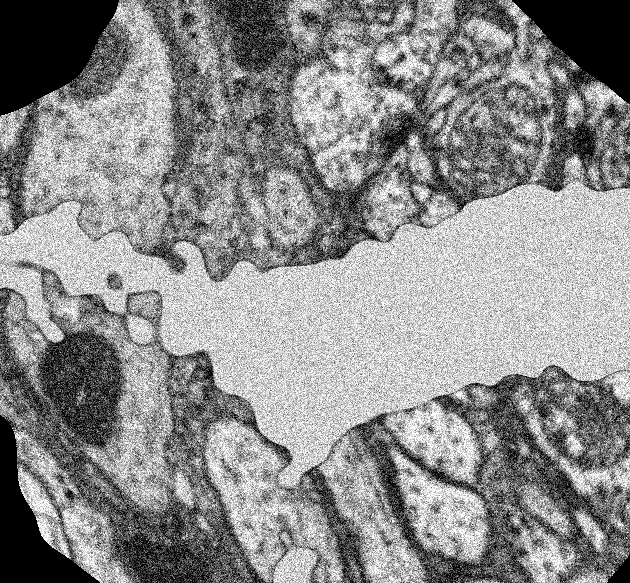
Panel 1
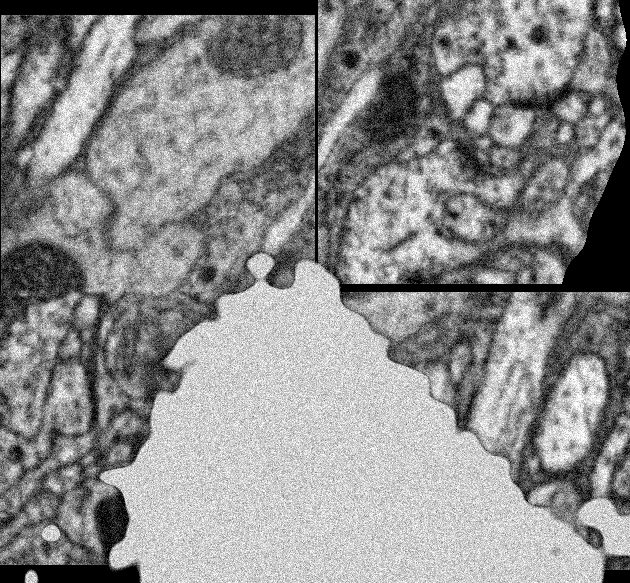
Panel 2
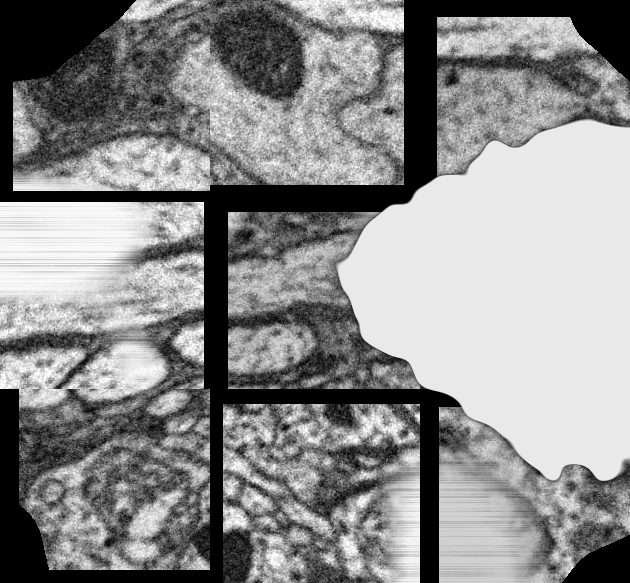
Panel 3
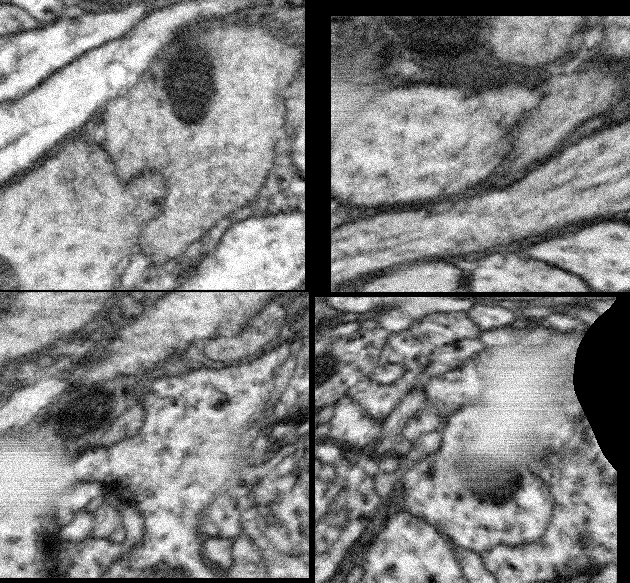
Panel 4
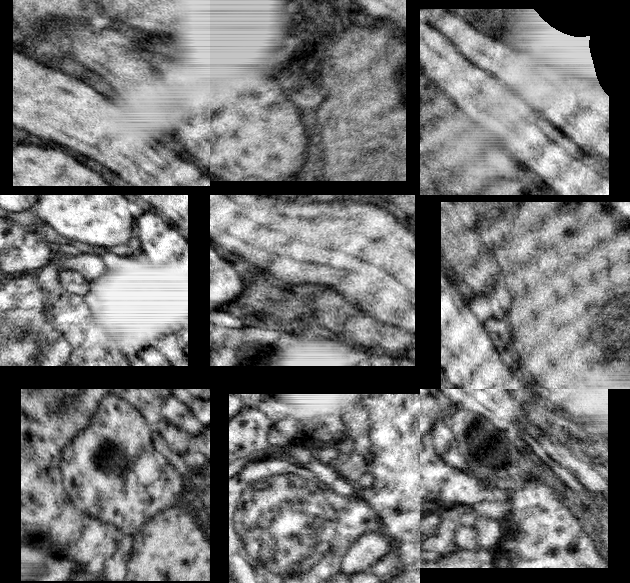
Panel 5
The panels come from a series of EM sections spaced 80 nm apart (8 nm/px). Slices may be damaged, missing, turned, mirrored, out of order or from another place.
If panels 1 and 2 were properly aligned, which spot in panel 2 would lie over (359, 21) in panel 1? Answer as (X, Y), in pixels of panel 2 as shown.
(464, 160)

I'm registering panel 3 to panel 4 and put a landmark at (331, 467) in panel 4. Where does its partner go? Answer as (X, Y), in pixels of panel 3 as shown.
(368, 519)

